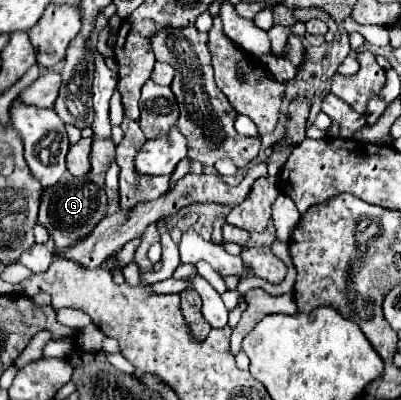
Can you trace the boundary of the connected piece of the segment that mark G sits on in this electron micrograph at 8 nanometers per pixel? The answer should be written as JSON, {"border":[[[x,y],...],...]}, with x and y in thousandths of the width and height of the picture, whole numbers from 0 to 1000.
{"border":[[[279,348],[264,353],[229,353],[229,373],[224,373],[224,438],[204,438],[204,443],[185,443],[170,458],[140,458],[120,473],[105,478],[105,498],[100,498],[100,528],[95,528],[95,558],[120,578],[120,588],[135,603],[135,623],[140,633],[160,633],[165,623],[175,623],[180,613],[190,613],[195,603],[214,598],[234,568],[254,553],[267,533],[267,500],[259,498],[259,433],[264,433],[264,413],[274,413],[274,403],[284,403],[284,358]]]}

